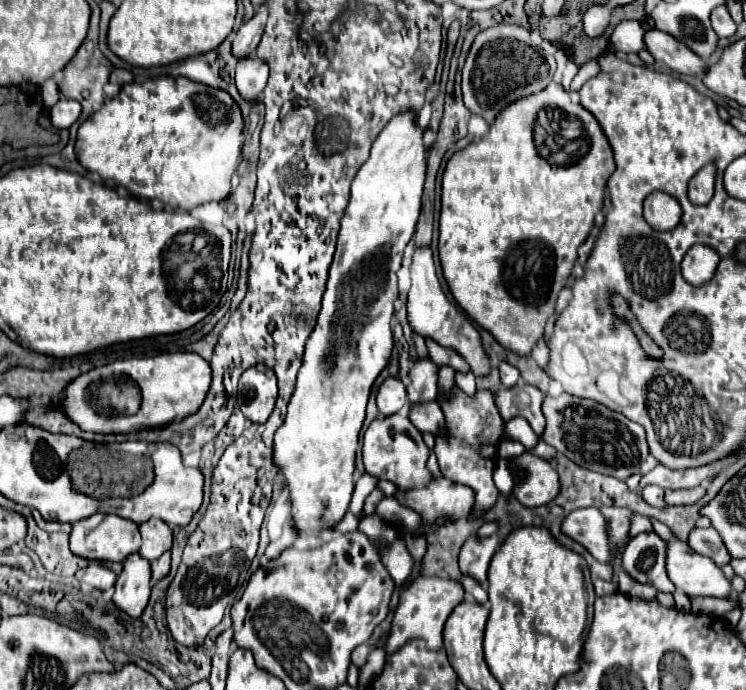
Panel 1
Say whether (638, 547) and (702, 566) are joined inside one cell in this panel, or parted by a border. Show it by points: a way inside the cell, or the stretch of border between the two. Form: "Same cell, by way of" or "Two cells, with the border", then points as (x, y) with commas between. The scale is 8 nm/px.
Two cells, with the border (653, 530), (657, 531), (662, 536), (662, 539), (666, 540), (669, 543), (669, 547), (666, 551), (666, 569), (670, 581), (675, 585), (676, 591)

